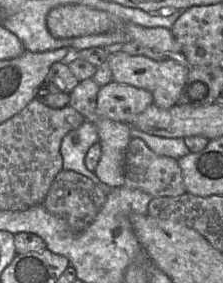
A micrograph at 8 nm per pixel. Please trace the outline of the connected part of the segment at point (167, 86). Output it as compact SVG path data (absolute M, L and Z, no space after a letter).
M122 51L109 54L107 63L114 81L149 91L153 96L153 103L160 109L168 109L178 103L190 69L180 56L170 55L165 60L157 61Z

